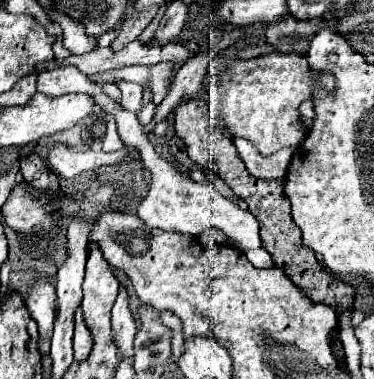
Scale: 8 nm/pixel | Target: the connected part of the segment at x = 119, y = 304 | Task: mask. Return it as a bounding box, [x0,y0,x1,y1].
[113,286,135,360]

